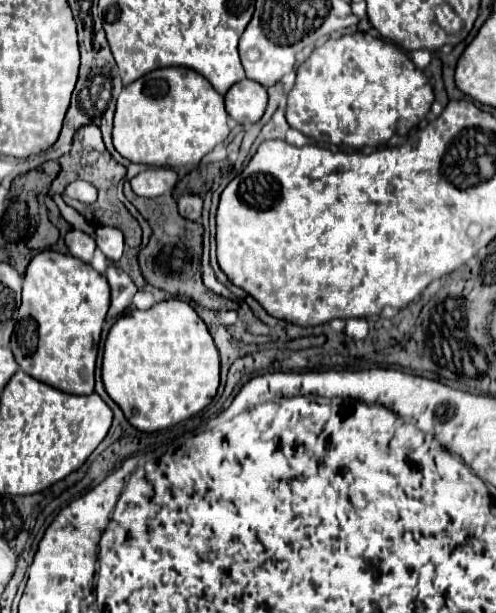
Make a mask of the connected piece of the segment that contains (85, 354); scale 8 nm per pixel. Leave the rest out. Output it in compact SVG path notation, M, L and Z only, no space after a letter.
M52 249L40 251L32 257L22 285L22 303L16 317L14 335L10 341L10 349L14 353L16 363L30 377L44 381L60 391L74 395L88 395L94 391L94 365L98 355L100 331L104 317L110 307L110 287L104 275L100 275L92 265L78 261L74 255L56 253Z

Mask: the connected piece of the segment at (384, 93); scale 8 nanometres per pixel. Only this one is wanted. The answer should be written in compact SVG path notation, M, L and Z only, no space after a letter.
M356 31L354 35L344 35L340 39L328 39L298 67L296 85L288 93L286 119L294 129L316 141L330 141L334 145L350 147L374 147L390 141L392 135L404 135L404 129L408 131L422 117L426 117L432 101L434 91L428 77L410 61L404 51L396 49L392 43Z

